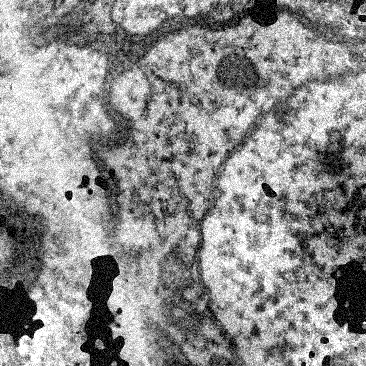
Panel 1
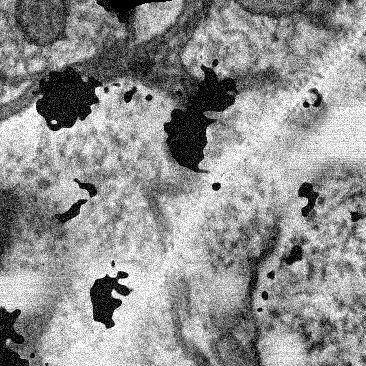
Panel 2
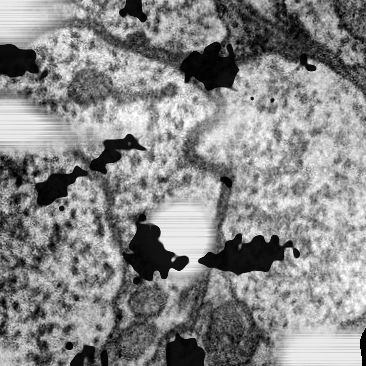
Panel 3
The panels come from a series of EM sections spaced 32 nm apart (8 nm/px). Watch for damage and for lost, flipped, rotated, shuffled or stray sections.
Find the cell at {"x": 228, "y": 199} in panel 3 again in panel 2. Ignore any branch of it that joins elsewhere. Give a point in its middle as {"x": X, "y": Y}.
{"x": 82, "y": 159}

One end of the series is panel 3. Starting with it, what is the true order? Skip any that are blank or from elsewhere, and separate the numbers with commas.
3, 2, 1

